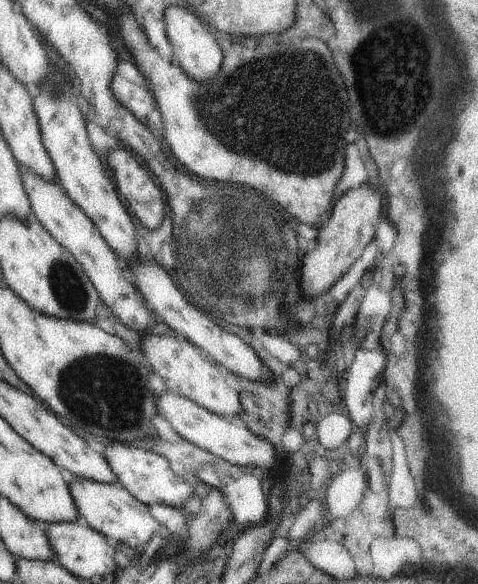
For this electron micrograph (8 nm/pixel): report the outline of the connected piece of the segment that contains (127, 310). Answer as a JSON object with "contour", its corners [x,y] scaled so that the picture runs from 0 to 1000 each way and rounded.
{"contour":[[[40,283],[40,295],[48,305],[52,329],[65,346],[65,363],[73,373],[96,390],[115,411],[134,421],[174,457],[178,469],[199,490],[213,519],[236,534],[257,558],[270,565],[308,570],[303,560],[324,555],[322,534],[299,517],[274,483],[266,483],[257,459],[247,450],[238,430],[215,409],[199,384],[178,365],[144,339],[134,320],[113,308],[90,308],[90,301],[77,301],[56,284]]]}

